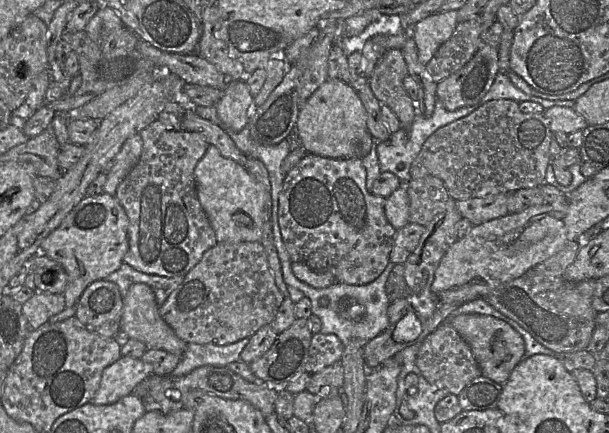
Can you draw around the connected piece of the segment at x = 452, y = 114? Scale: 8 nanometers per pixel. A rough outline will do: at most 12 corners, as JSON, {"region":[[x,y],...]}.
{"region":[[437,98],[430,117],[415,104],[409,128],[377,142],[381,172],[407,183],[410,166],[438,128],[480,105],[447,110]]}

